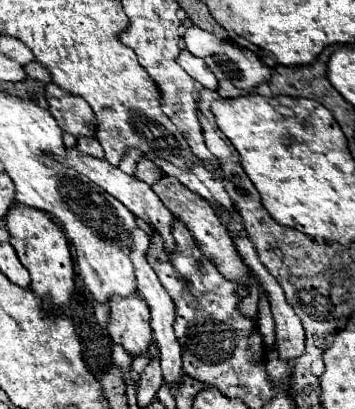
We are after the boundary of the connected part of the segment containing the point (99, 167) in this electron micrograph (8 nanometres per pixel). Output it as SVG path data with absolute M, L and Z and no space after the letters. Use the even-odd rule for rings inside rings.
M67 149L67 157L63 159L63 163L75 171L79 171L81 175L89 177L95 185L99 185L101 189L105 189L109 195L113 195L117 201L121 201L135 217L143 219L155 233L159 233L165 241L165 247L167 247L167 253L173 253L175 251L175 239L173 239L173 223L175 223L175 217L171 215L171 211L167 211L167 207L163 207L163 203L157 199L157 195L153 193L153 189L139 181L137 177L133 175L127 175L123 171L119 171L117 167L113 167L109 161L101 161L101 159L95 159L91 155L83 155L79 153L77 149Z

